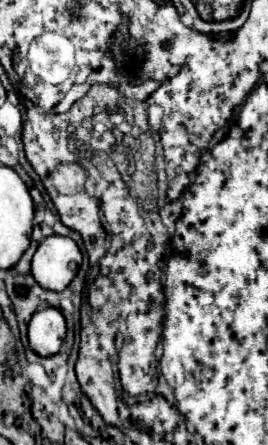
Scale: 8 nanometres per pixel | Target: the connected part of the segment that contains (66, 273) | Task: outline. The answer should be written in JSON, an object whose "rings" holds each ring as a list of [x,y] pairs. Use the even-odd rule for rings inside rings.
{"rings":[[[48,236],[40,242],[32,258],[32,276],[46,288],[60,292],[64,290],[82,264],[82,252],[78,244],[68,236]]]}

